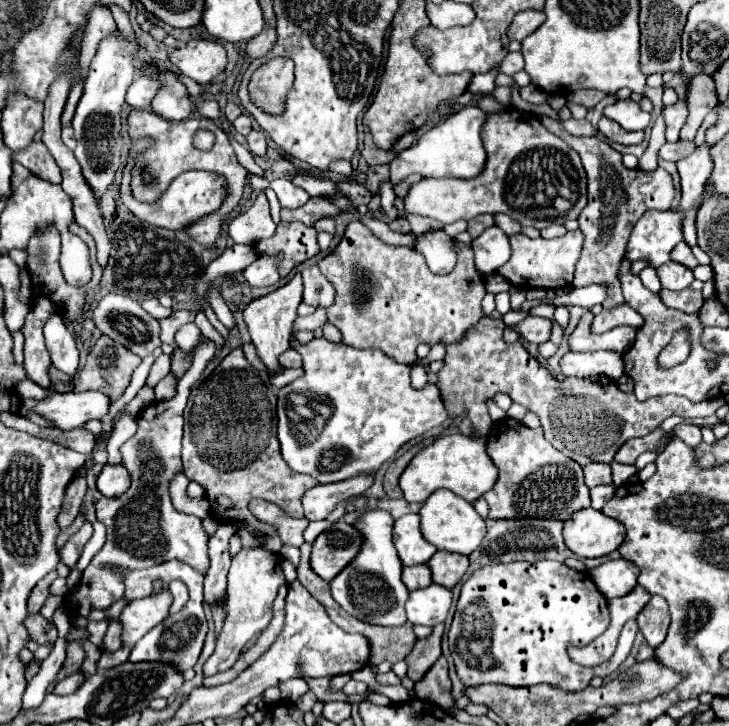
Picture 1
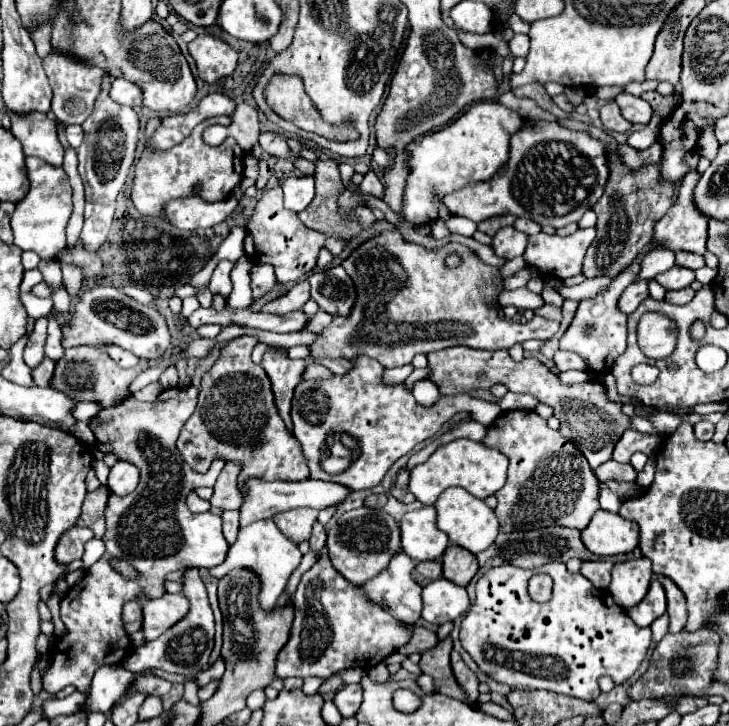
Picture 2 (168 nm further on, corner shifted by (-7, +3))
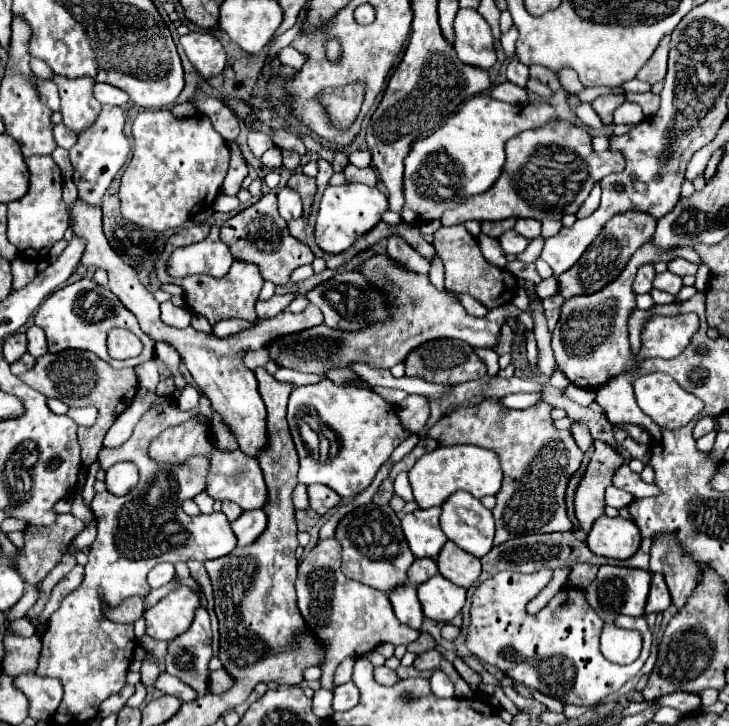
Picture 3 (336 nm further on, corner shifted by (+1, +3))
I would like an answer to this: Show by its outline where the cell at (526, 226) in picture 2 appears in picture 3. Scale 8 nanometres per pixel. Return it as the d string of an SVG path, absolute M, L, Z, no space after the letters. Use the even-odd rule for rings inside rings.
M517 220L515 230L525 238L537 238L541 236L541 222L539 220Z

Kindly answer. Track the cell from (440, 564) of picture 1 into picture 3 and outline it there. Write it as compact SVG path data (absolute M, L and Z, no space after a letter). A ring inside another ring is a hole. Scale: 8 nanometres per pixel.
M447 542L439 556L437 556L437 566L441 576L451 580L453 584L459 584L463 588L469 588L481 574L481 562L479 558L471 556L469 552L463 552L459 546L453 542Z

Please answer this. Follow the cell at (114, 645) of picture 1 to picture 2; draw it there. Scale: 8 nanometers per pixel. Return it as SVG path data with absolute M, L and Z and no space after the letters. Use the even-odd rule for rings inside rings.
M127 602L123 608L123 622L125 622L125 630L129 634L141 630L143 624L143 610L139 602Z

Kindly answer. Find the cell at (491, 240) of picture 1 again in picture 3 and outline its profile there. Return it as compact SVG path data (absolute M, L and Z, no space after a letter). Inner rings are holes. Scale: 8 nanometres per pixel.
M507 230L499 236L499 242L501 242L501 248L507 256L513 256L513 254L519 254L525 250L525 246L529 244L527 238L523 238L521 234L517 234L515 230Z

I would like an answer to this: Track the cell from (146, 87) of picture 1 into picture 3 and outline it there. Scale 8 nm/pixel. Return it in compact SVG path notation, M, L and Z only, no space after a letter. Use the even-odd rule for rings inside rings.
M97 84L95 90L93 90L95 98L101 102L101 104L113 104L113 106L125 106L129 102L127 98L127 92L123 92L121 88L117 86L111 86L111 84Z

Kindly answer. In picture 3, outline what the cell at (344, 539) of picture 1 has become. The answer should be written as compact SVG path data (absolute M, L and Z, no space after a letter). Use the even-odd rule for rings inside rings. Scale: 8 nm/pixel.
M365 504L355 508L341 518L335 530L335 538L341 542L341 568L347 578L383 592L391 590L391 586L407 582L407 568L415 558L411 550L407 550L399 518L389 506Z

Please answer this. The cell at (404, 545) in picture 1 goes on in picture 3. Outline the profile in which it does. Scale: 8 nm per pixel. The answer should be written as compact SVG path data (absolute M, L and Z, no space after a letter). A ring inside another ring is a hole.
M419 508L401 518L405 540L415 558L437 558L439 550L447 542L447 536L439 526L439 514L441 508Z

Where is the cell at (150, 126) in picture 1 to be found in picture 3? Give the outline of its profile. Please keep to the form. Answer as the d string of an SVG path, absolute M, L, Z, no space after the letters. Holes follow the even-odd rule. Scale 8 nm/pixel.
M145 110L139 112L133 120L133 156L121 176L119 198L121 198L121 214L141 226L143 229L165 232L167 228L179 228L187 218L207 210L221 192L221 184L225 180L229 168L229 146L219 138L219 132L213 128L211 120L203 114L195 114L187 120L175 120L169 110Z

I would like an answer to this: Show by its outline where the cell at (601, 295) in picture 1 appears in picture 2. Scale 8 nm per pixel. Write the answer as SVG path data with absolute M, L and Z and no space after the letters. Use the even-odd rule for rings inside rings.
M527 286L517 288L517 290L503 290L497 296L499 306L515 306L515 308L541 308L545 302L539 294L531 292Z

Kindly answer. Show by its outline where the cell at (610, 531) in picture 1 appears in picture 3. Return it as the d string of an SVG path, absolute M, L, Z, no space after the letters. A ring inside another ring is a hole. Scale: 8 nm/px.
M603 516L595 520L589 536L587 536L587 546L605 558L617 558L625 560L633 556L639 548L641 534L635 526L635 522L615 516Z

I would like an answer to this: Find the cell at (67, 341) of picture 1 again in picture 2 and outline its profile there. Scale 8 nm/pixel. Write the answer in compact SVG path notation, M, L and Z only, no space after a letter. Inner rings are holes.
M57 320L49 322L49 332L47 332L47 342L45 342L45 356L51 360L57 360L63 356L63 346L61 346L61 324Z

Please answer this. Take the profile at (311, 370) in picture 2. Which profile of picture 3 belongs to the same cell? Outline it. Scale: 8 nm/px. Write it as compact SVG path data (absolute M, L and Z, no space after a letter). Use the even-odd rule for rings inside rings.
M333 368L333 370L327 370L327 374L325 374L331 382L335 382L335 384L343 384L345 380L353 380L353 378L357 378L349 368Z

